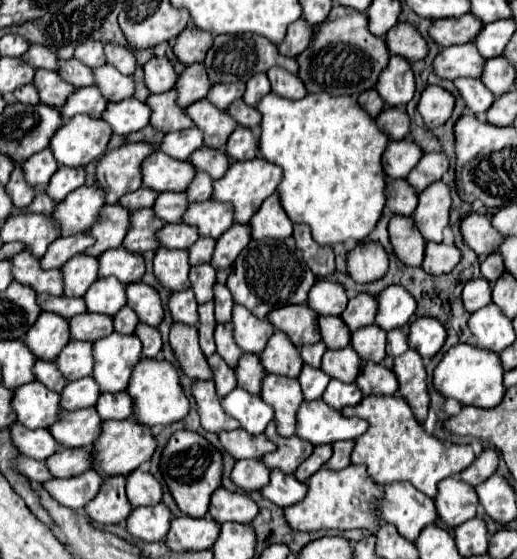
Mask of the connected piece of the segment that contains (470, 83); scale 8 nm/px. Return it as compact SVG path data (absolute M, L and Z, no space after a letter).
M457 78L455 86L465 98L463 115L473 114L479 120L485 118L487 110L495 102L495 94L479 78Z

